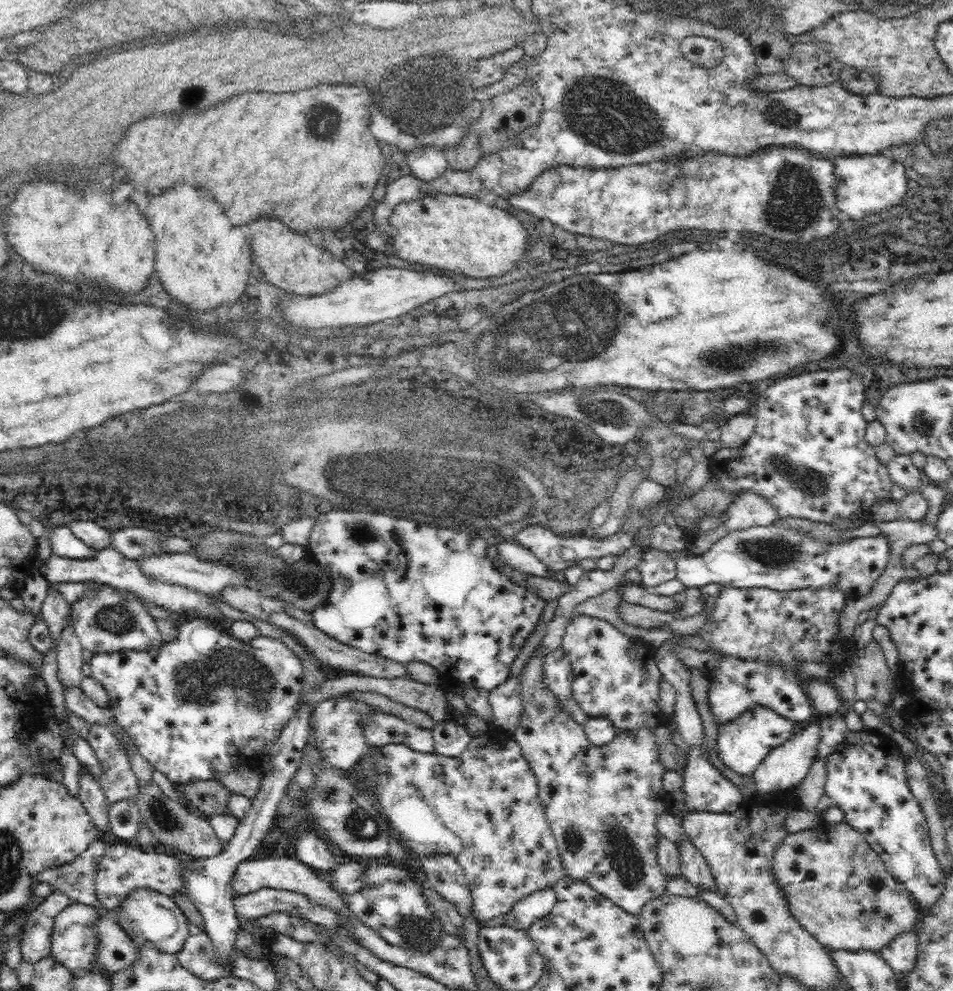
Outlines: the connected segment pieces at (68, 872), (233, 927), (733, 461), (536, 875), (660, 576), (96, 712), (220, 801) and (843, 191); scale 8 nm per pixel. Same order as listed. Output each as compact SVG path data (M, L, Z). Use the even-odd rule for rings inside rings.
M98 839L90 844L86 852L74 858L71 864L56 865L36 874L32 880L33 886L46 882L52 886L53 892L63 892L71 901L103 909L103 904L96 896L94 880L98 874L99 861L105 852L106 844Z
M300 703L297 706L297 711L280 732L278 740L272 744L272 748L268 752L270 761L272 761L272 772L270 774L263 772L262 782L258 784L258 792L251 798L252 807L249 814L240 819L234 837L224 845L222 852L218 856L208 858L190 859L184 857L186 863L186 868L184 868L185 893L201 912L204 918L205 932L211 939L218 961L222 964L223 973L226 975L232 975L231 960L238 950L237 934L243 928L238 916L236 916L236 909L232 902L236 893L232 889L232 879L235 877L238 864L254 857L262 840L274 825L273 820L277 817L279 804L285 797L285 790L289 782L299 769L303 752L311 737L312 710L314 710L312 705Z
M848 368L806 372L772 384L755 404L756 426L749 439L738 448L720 448L708 457L713 466L712 475L731 496L746 490L763 496L780 518L798 517L825 523L850 516L869 519L874 502L891 498L893 481L887 465L878 461L874 447L864 439L867 425L862 415L866 402L864 389L862 380Z
M494 728L486 738L472 737L468 748L459 757L418 752L405 742L388 743L375 750L373 766L373 794L380 813L389 820L394 836L400 839L410 857L456 857L470 884L473 915L480 922L506 914L511 906L534 891L544 887L554 889L558 880L567 876L558 845L546 823L537 778L513 733Z
M648 548L637 564L641 572L641 584L652 588L677 576L676 554Z
M71 686L63 687L64 694L65 694L65 705L69 712L73 712L74 714L78 715L80 718L88 721L91 725L95 724L104 724L108 725L110 729L112 729L115 725L118 725L115 722L115 718L111 716L111 712L109 712L109 708L98 706L91 698L88 698L84 691L79 686Z
M197 779L187 783L183 796L202 812L202 816L211 817L228 813L228 799L232 793L218 779Z
M884 154L873 155L840 155L833 159L834 176L838 181L837 205L841 212L846 212L850 218L864 218L870 212L880 212L886 207L894 206L902 202L903 194L906 194L906 172L900 162L894 158L888 158Z

